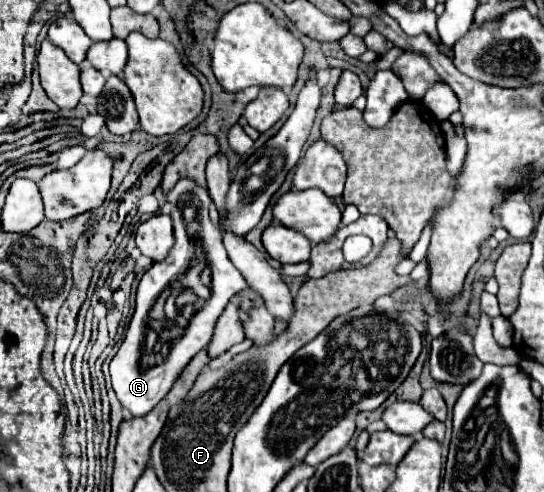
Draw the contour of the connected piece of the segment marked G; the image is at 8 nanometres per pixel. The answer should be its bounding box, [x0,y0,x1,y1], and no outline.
[111,179,247,417]

